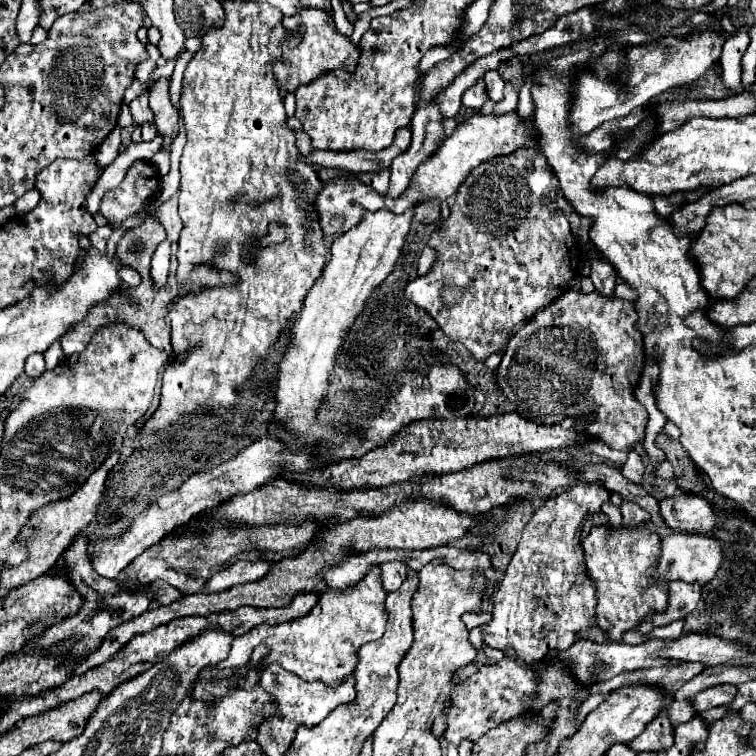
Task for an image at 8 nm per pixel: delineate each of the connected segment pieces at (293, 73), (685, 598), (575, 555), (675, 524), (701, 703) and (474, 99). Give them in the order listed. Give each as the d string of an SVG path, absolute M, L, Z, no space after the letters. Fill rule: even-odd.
M305 8L297 14L297 18L283 18L283 26L291 32L291 36L301 36L301 42L291 50L289 48L289 38L287 42L283 42L281 50L281 58L275 60L275 76L279 78L279 86L287 92L295 92L295 88L299 84L307 84L311 80L315 80L321 72L327 70L335 70L335 68L343 68L343 66L351 66L351 70L355 68L361 48L359 44L351 42L349 36L341 34L335 26L333 20L333 12L325 12L325 10L317 10L317 8ZM301 28L305 28L305 32L301 34Z
M669 582L667 610L663 610L663 614L651 614L651 618L645 618L643 622L639 622L637 630L641 634L651 634L655 628L661 628L675 620L685 618L697 608L697 602L701 600L701 590L703 586L699 586L697 582L691 582L691 584L689 582Z
M577 484L561 494L549 498L535 516L527 522L523 538L513 554L505 578L495 594L493 620L483 626L483 640L497 650L503 650L511 658L521 658L527 664L541 662L549 650L567 650L575 642L575 632L589 628L595 622L595 584L583 566L583 548L581 548L581 526L587 520L587 510L601 510L601 504L609 500L609 492L603 484Z
M671 496L661 502L661 516L673 530L689 530L707 534L717 524L717 512L705 498Z
M719 684L719 686L711 686L707 690L703 690L701 694L697 694L693 698L695 710L703 712L709 710L713 706L721 706L721 704L729 704L737 694L737 686L733 684Z
M479 78L471 88L465 90L465 94L463 94L463 106L467 106L467 108L481 108L487 98L489 96L485 92L485 82Z

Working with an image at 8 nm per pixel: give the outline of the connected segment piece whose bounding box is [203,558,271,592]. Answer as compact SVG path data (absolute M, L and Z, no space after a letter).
M255 558L255 562L235 562L233 566L227 566L225 570L213 574L203 592L219 592L225 588L231 588L235 584L247 584L261 580L271 570L271 562L263 562L263 558Z

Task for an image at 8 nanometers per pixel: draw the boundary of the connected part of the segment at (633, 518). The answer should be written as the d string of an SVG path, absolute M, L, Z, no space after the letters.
M623 500L623 504L619 506L619 510L623 514L623 526L631 526L633 528L633 526L639 526L643 522L649 522L649 514L641 506L637 506L633 502Z

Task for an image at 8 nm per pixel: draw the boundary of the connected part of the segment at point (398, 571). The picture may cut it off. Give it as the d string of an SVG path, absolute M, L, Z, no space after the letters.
M397 560L381 564L380 569L381 582L386 592L398 590L407 577L408 566Z

